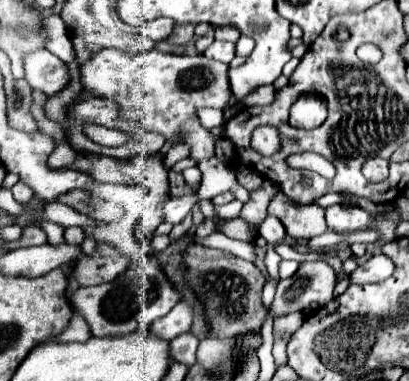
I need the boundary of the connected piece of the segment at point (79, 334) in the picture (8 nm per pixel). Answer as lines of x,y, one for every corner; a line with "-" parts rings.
75,312
75,314
73,314
73,320
71,320
71,324
67,326
67,330
63,330
59,336
53,336
53,338
49,338
47,342
85,342
89,336
91,336
91,332
89,332
89,326
85,324
83,316

